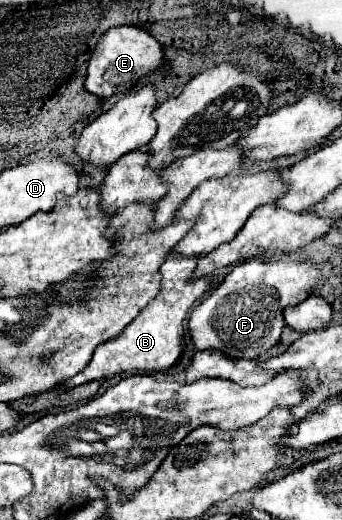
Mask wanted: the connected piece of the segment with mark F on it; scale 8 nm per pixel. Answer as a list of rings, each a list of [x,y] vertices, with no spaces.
[[[250,260],[234,266],[212,294],[190,314],[188,328],[196,350],[218,350],[228,358],[256,360],[280,342],[284,308],[304,300],[318,282],[318,268],[310,262]]]

